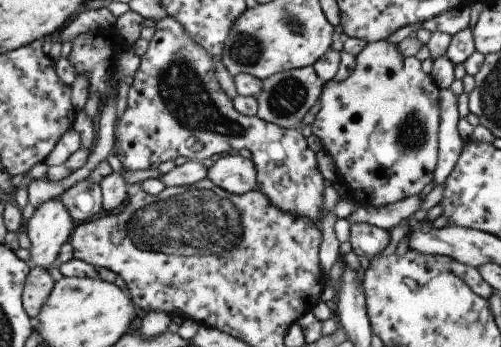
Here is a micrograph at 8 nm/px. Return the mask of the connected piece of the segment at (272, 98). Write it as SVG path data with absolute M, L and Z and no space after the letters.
M311 66L279 72L262 79L262 89L254 95L258 105L256 117L283 129L296 128L302 117L319 99L322 81Z

